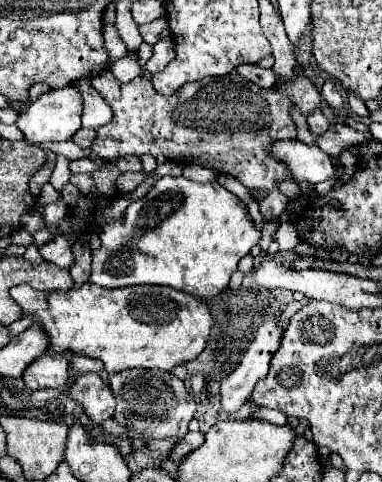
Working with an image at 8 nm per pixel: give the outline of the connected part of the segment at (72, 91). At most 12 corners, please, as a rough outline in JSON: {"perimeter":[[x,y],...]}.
{"perimeter":[[70,84],[42,94],[18,116],[32,144],[80,130],[82,94]]}

